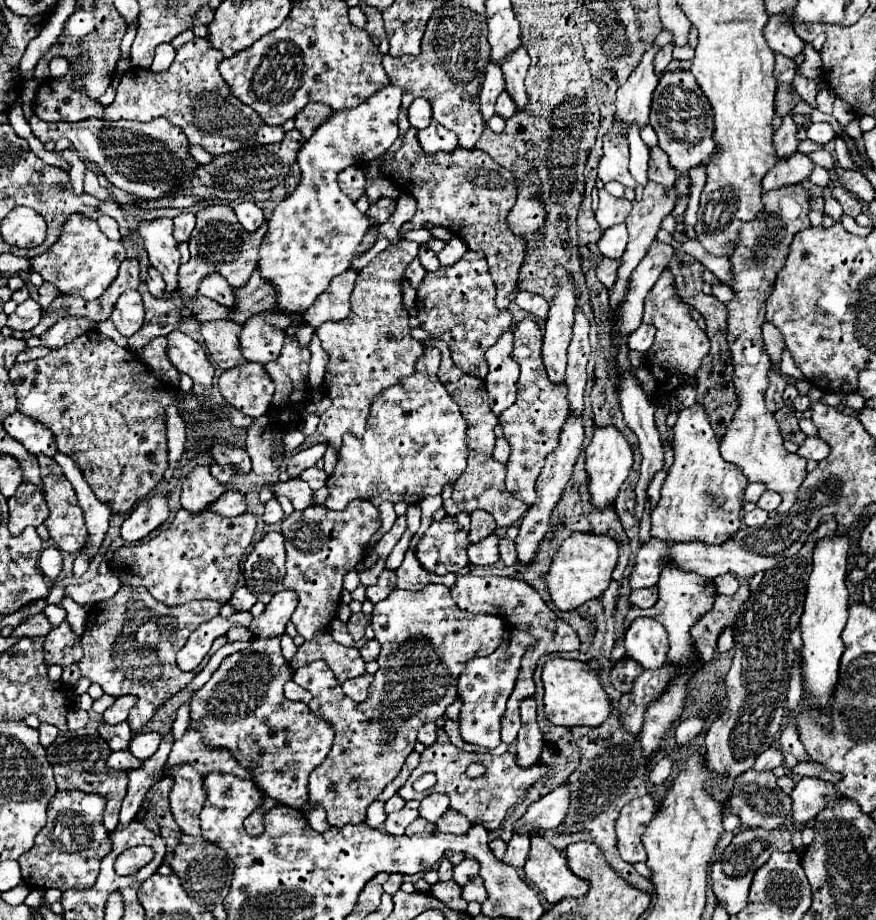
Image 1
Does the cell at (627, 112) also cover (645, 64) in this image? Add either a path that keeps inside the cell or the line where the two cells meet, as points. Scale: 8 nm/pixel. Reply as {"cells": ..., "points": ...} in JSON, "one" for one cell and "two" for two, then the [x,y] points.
{"cells":"one","points":[[626,105],[645,81]]}

